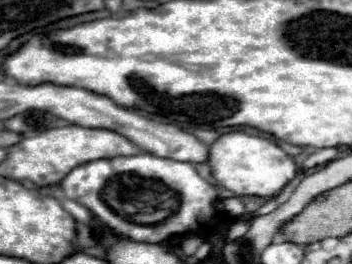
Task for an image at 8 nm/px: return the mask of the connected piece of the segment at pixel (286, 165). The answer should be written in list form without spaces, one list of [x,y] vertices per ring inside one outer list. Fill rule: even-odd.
[[[231,131],[219,135],[209,145],[209,159],[207,159],[213,177],[219,185],[233,191],[235,195],[259,195],[259,197],[273,197],[277,195],[291,179],[297,175],[297,167],[293,159],[273,141],[249,135],[245,131]]]

